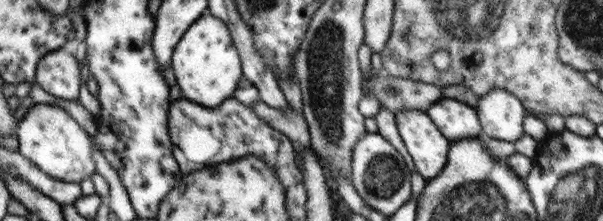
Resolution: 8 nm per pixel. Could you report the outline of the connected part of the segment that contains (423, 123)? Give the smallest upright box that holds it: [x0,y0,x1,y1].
[395,110,452,179]

